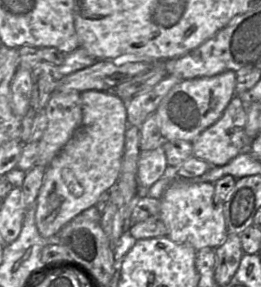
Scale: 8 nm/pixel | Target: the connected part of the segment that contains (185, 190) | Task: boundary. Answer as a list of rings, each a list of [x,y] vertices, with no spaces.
[[[175,179],[160,198],[160,217],[167,228],[167,237],[177,243],[190,244],[196,250],[216,249],[229,234],[224,217],[224,203],[218,198],[213,183],[186,183]]]

